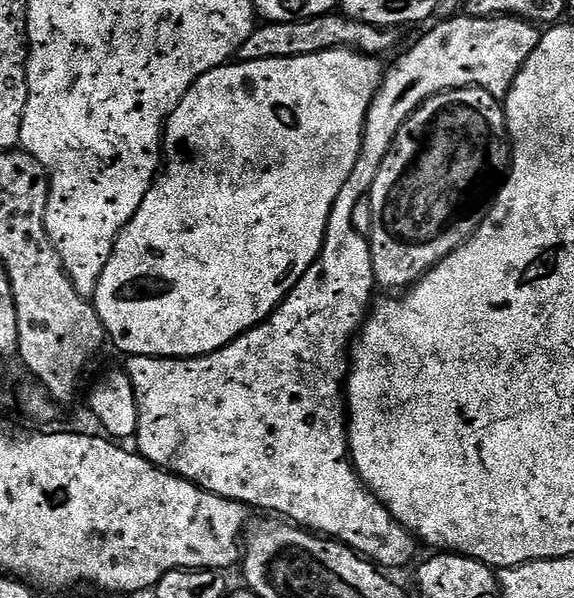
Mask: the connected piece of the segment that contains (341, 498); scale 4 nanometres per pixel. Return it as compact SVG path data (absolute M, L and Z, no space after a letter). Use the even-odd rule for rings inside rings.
M507 16L503 18L463 17L448 18L445 22L438 23L429 34L422 35L416 44L392 67L389 65L385 69L384 76L380 79L380 87L376 89L370 108L366 112L364 135L360 145L360 155L354 164L354 172L350 172L350 180L346 180L346 184L342 184L342 192L338 192L338 200L334 200L334 208L330 208L330 220L326 228L324 247L320 249L320 255L316 257L316 263L301 276L296 287L286 295L283 302L277 306L276 311L266 321L255 326L253 330L248 330L245 334L235 338L229 346L224 346L221 350L206 354L202 358L136 358L133 361L132 370L130 369L130 377L137 402L137 428L134 443L136 442L135 449L143 458L148 459L149 462L153 462L158 467L177 474L179 478L185 478L186 481L194 483L201 490L209 490L211 494L217 494L235 502L243 502L249 508L257 506L260 510L273 510L274 513L281 514L284 517L281 519L287 520L289 523L307 528L317 535L327 536L329 539L342 542L380 568L406 565L415 556L418 542L413 535L408 533L405 526L398 524L398 520L394 520L394 516L390 516L388 509L364 485L364 481L359 478L352 466L348 449L346 379L350 365L350 347L357 337L358 331L363 327L364 320L368 317L369 309L373 305L372 290L377 289L374 268L372 267L372 247L369 239L360 234L358 228L354 228L354 208L358 208L358 200L371 195L372 185L378 176L378 168L382 168L382 160L386 158L386 152L392 147L392 141L398 132L398 128L402 128L404 121L420 105L436 94L441 94L447 90L461 90L467 86L475 86L477 90L485 90L487 94L492 95L493 99L503 99L507 95L508 89L512 87L512 81L518 76L518 72L532 55L534 48L540 43L541 31L533 23L526 21L525 18L510 18Z

